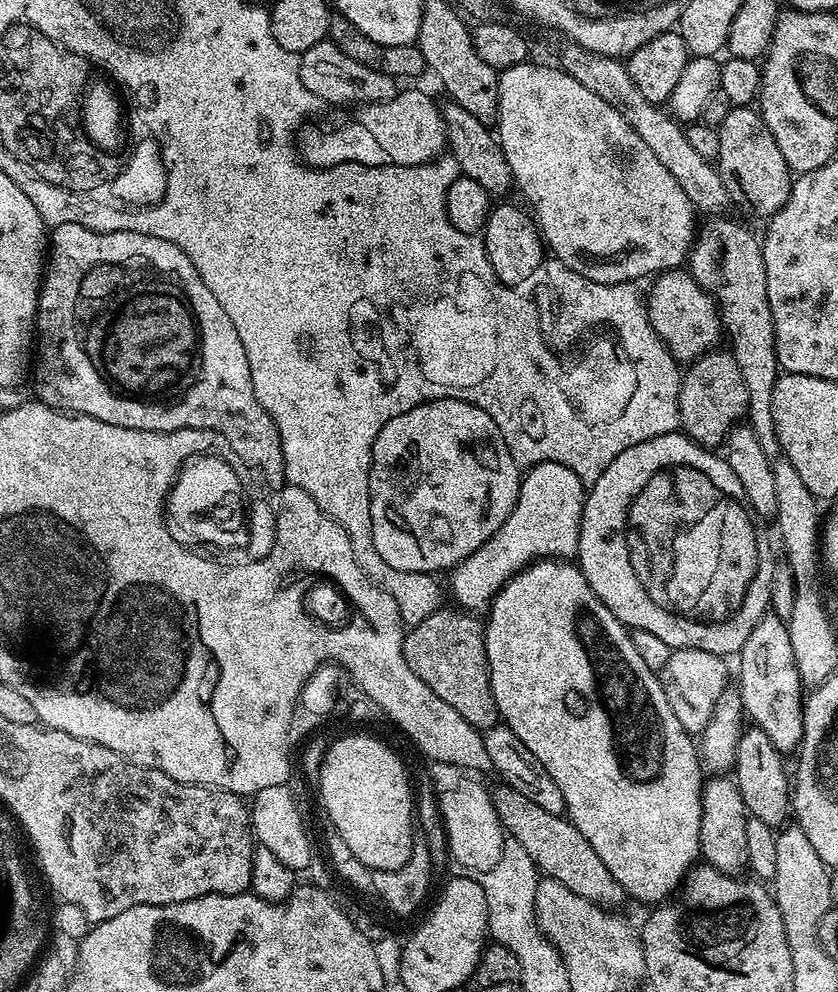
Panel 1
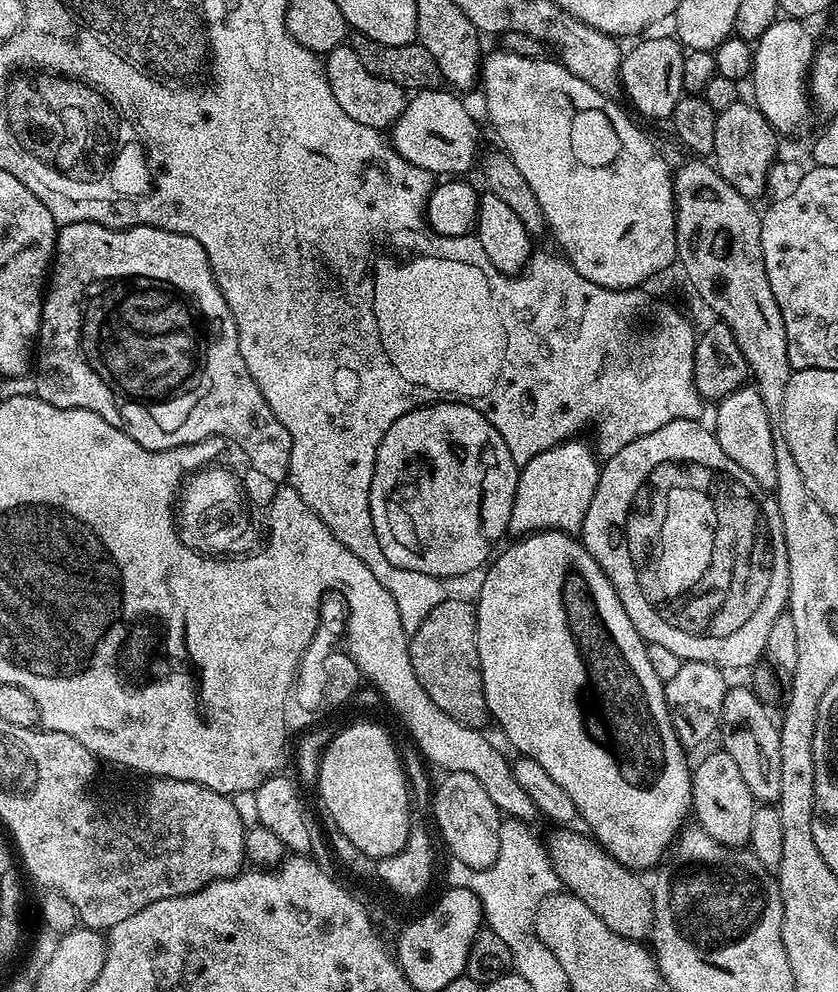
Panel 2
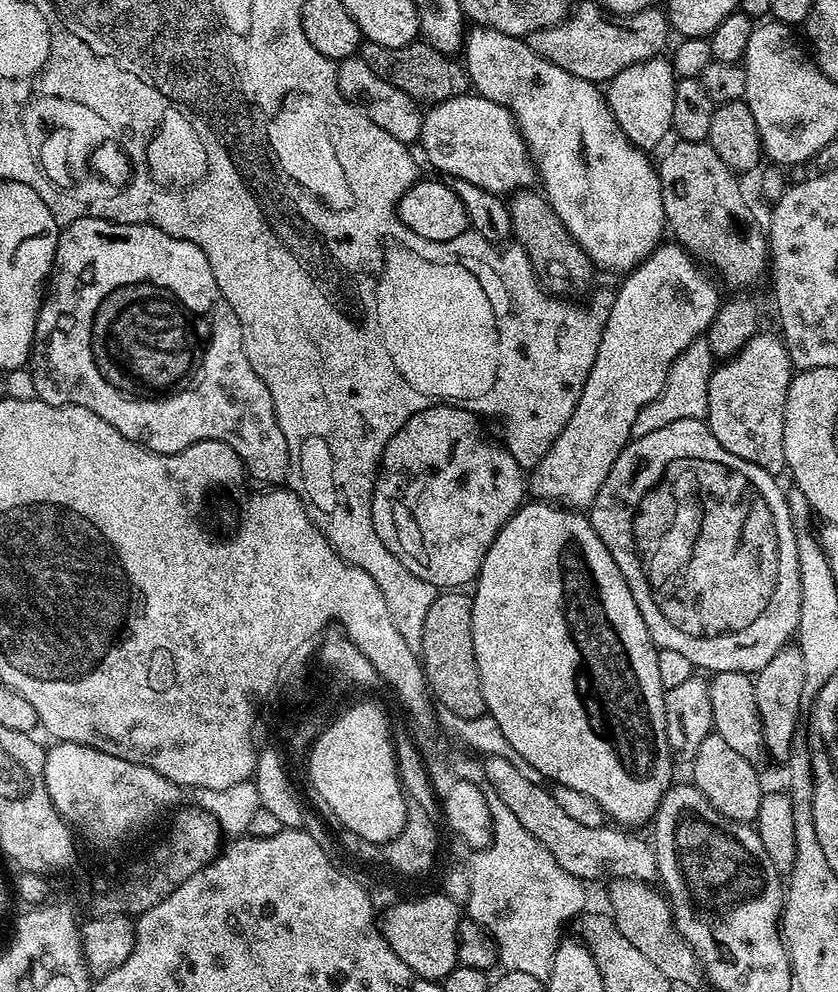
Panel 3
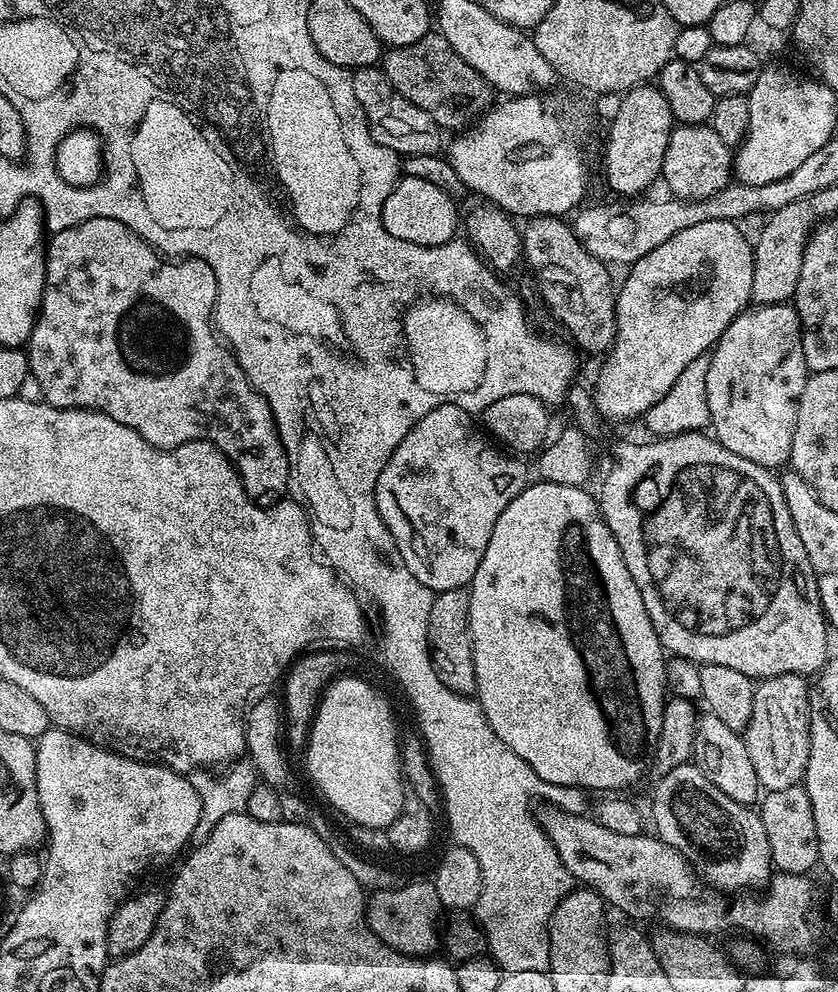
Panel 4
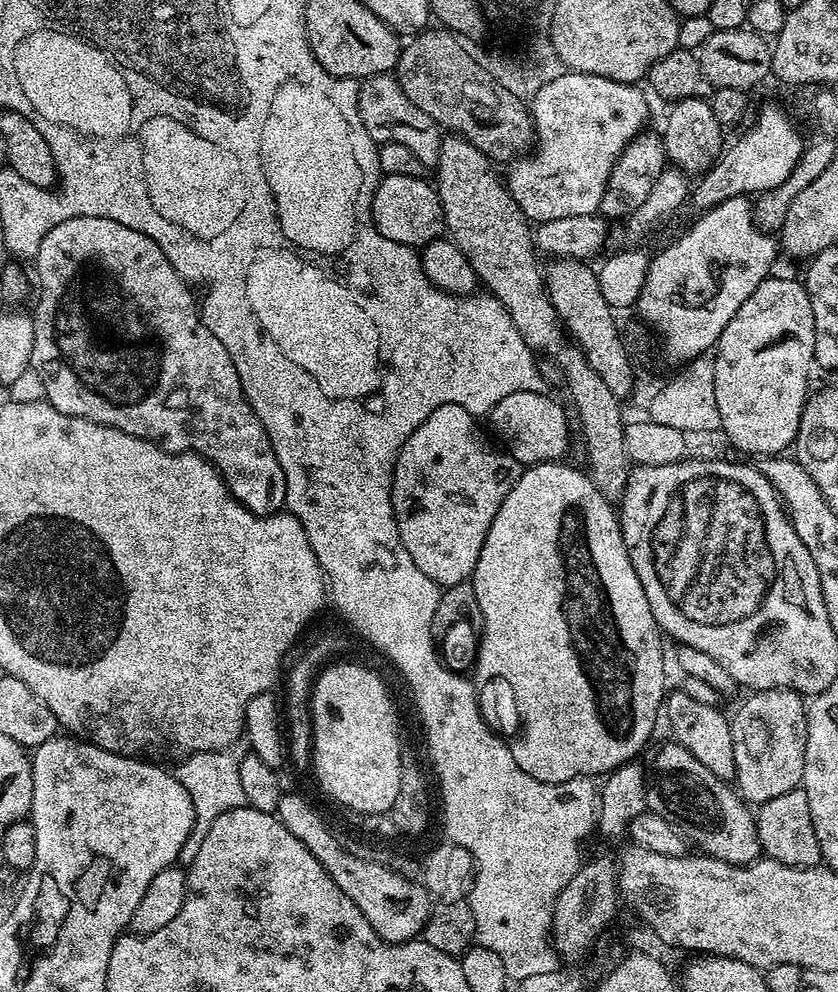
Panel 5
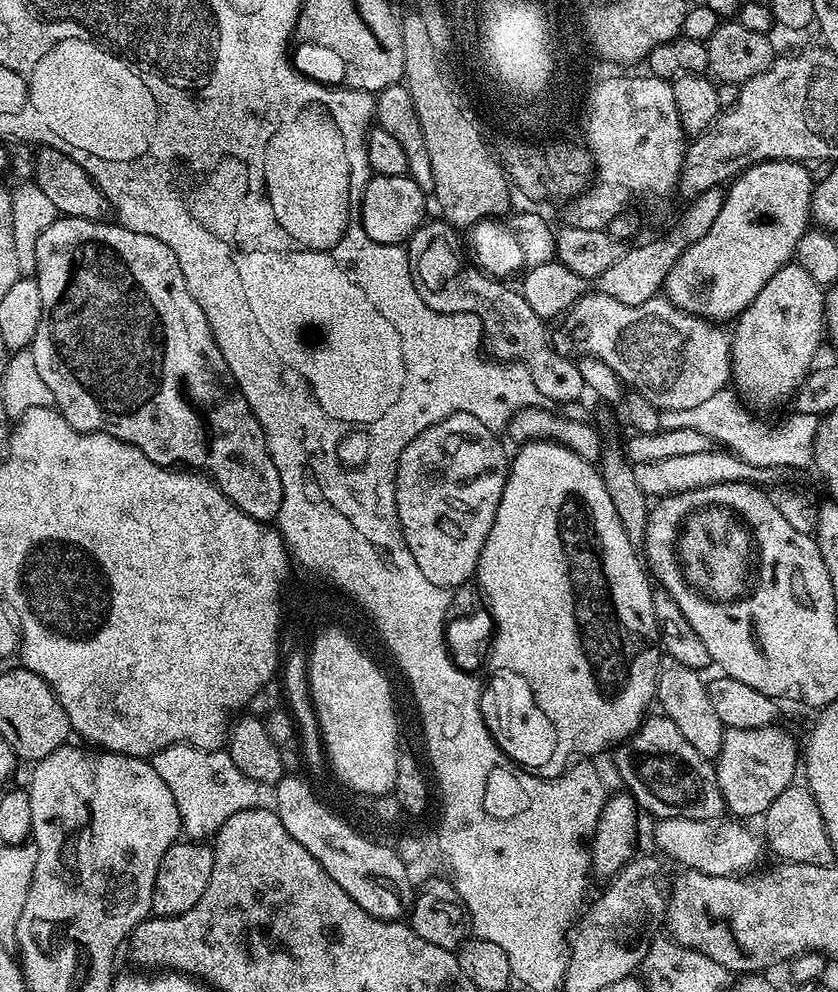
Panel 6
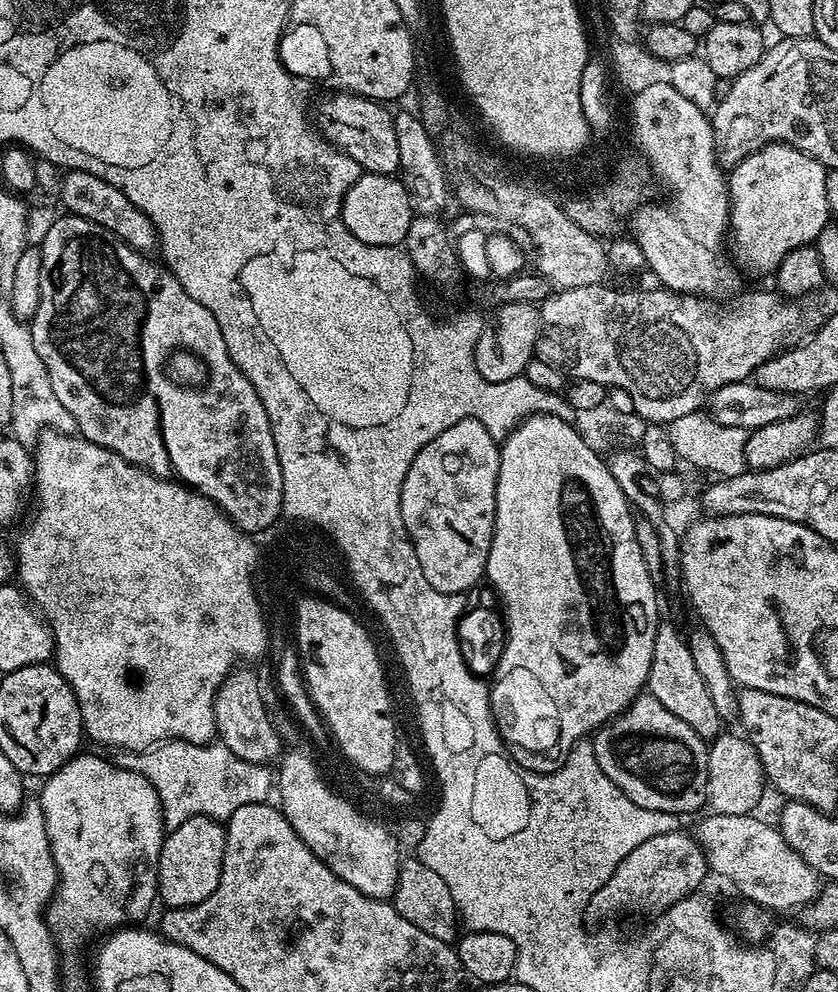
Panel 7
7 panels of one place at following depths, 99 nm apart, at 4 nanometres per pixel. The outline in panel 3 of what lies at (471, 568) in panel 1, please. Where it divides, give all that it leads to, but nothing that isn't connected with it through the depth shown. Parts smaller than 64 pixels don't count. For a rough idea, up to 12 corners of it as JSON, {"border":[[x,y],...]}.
{"border":[[661,243],[615,289],[537,501],[591,509],[638,414],[722,305]]}

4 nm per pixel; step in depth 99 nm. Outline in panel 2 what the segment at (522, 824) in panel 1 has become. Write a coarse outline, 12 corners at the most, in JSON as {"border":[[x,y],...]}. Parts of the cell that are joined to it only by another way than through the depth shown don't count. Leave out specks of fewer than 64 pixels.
{"border":[[591,835],[546,847],[561,885],[614,934],[647,941],[653,889]]}

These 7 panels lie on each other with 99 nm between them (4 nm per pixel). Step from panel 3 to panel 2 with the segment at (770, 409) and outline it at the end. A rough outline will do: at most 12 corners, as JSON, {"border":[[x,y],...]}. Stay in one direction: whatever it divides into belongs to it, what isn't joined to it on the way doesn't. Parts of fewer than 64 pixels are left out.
{"border":[[755,386],[715,405],[718,446],[775,489],[773,417]]}

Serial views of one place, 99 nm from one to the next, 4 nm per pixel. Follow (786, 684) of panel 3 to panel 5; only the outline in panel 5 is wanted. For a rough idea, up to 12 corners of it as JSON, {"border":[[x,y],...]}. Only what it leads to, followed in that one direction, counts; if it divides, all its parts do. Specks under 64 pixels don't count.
{"border":[[752,692],[731,717],[734,788],[759,806],[801,787],[805,697]]}

